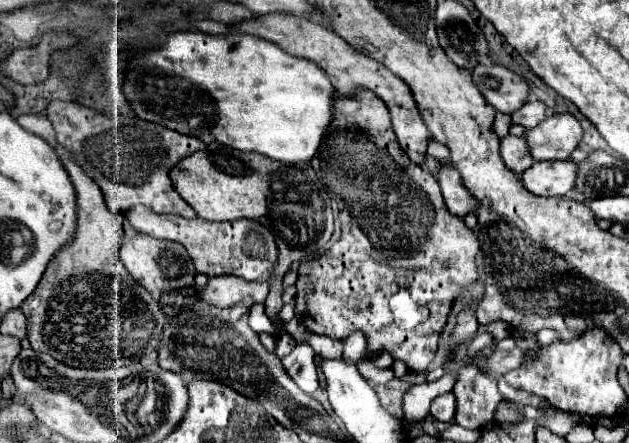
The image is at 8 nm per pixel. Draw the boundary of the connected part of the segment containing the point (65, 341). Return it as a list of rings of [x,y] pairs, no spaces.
[[[58,146],[58,154],[76,190],[76,230],[72,240],[48,262],[36,290],[20,306],[28,322],[30,346],[36,352],[46,352],[58,362],[76,368],[108,368],[140,362],[142,356],[160,346],[164,314],[150,292],[146,292],[146,288],[142,288],[132,276],[128,278],[122,260],[118,260],[118,248],[124,234],[124,215],[112,214],[106,208],[98,184],[94,184],[94,180],[90,180],[90,176],[86,176],[78,164],[74,164],[74,158],[66,148]]]

